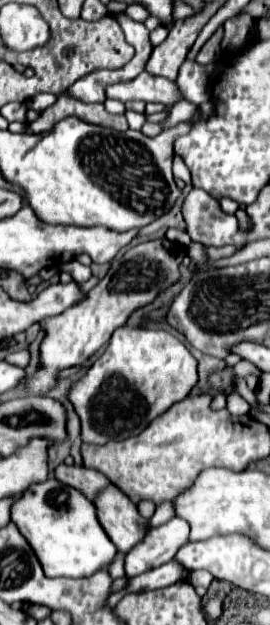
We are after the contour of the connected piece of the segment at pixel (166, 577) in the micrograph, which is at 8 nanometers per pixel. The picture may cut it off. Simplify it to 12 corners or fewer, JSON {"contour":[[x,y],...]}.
{"contour":[[168,561],[134,579],[107,599],[111,608],[126,595],[168,587],[188,577],[176,561]]}

